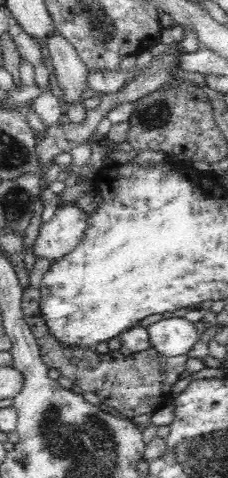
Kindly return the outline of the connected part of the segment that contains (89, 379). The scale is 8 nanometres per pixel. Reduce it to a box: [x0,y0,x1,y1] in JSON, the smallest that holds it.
[21,258,187,419]

